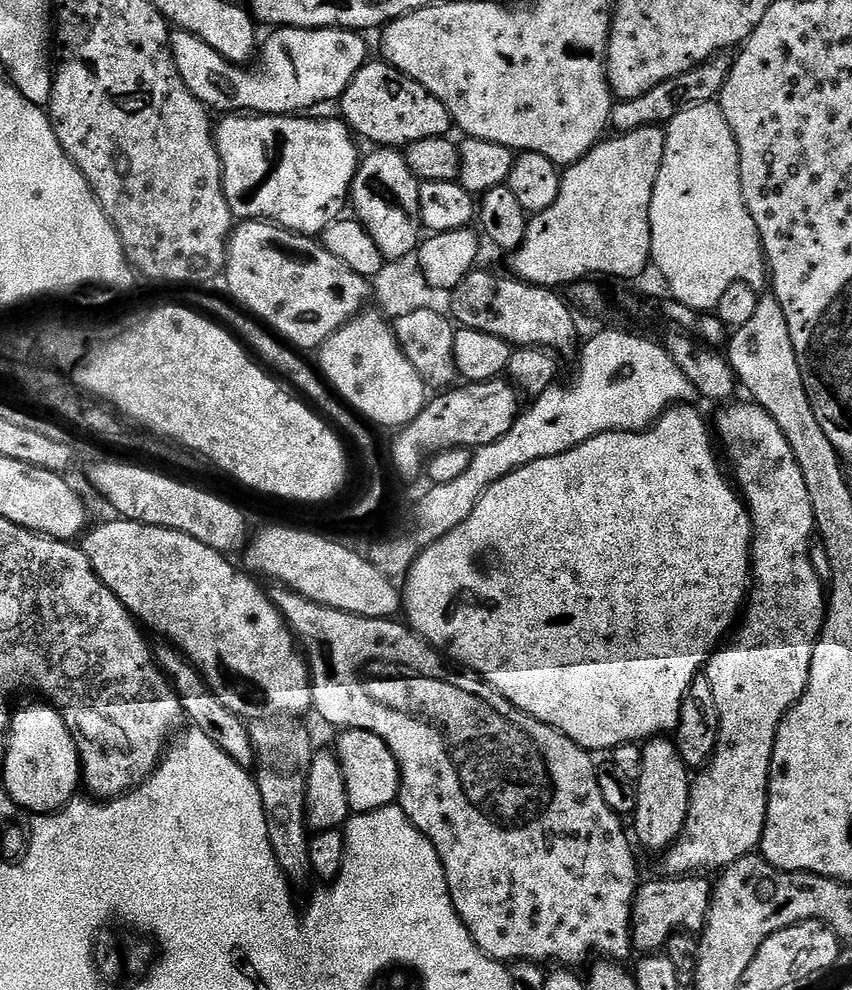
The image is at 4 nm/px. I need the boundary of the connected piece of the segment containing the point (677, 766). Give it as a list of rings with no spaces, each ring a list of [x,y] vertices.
[[[653,738],[643,745],[639,779],[635,781],[634,787],[636,813],[632,816],[631,831],[634,833],[635,843],[640,843],[644,848],[653,848],[657,854],[663,853],[669,845],[675,843],[684,828],[690,791],[690,769],[682,762],[671,739]]]

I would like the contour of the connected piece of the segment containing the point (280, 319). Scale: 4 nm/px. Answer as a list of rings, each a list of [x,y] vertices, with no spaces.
[[[258,220],[233,227],[224,253],[223,276],[227,295],[296,350],[319,349],[342,325],[365,311],[373,295],[369,277],[354,274],[348,264],[335,260],[324,251],[323,243]]]

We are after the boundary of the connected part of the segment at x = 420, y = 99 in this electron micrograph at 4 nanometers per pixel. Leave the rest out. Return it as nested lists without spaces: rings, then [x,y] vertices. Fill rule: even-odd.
[[[379,63],[362,65],[338,101],[339,115],[361,141],[369,140],[372,146],[400,150],[424,138],[448,136],[453,131],[452,116],[434,94],[396,71],[391,64]]]

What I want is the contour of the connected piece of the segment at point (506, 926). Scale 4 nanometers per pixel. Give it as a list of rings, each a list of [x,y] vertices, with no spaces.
[[[280,590],[280,591],[277,591],[277,593],[278,593],[278,594],[277,594],[277,596],[274,596],[274,603],[275,603],[275,605],[276,605],[276,607],[277,607],[277,608],[278,608],[278,609],[279,609],[279,611],[280,611],[280,615],[281,615],[281,616],[283,616],[283,617],[284,617],[284,619],[285,619],[285,621],[286,621],[286,623],[287,623],[287,625],[288,625],[288,627],[289,627],[289,629],[290,629],[290,631],[291,631],[291,633],[292,633],[292,635],[293,635],[293,637],[295,637],[295,639],[296,639],[296,640],[297,640],[297,641],[298,641],[298,644],[299,644],[299,647],[300,647],[300,648],[301,648],[301,649],[302,649],[302,655],[303,655],[303,657],[304,657],[304,659],[305,659],[305,661],[306,661],[306,663],[307,663],[307,666],[308,666],[308,675],[309,675],[309,676],[310,676],[310,677],[311,677],[311,679],[312,679],[312,708],[313,708],[313,709],[314,709],[314,712],[317,712],[317,714],[318,714],[318,715],[320,715],[320,716],[321,716],[321,718],[322,718],[322,719],[324,719],[324,720],[325,720],[325,722],[326,722],[326,723],[328,723],[328,724],[333,724],[333,726],[334,726],[334,727],[336,727],[336,730],[343,730],[343,729],[346,729],[346,728],[357,728],[357,729],[358,729],[358,730],[366,730],[366,731],[367,731],[367,732],[369,732],[369,733],[370,733],[370,734],[376,734],[376,735],[377,735],[377,736],[378,736],[378,738],[382,738],[382,742],[384,742],[384,743],[385,743],[385,746],[386,746],[386,747],[387,747],[387,748],[388,748],[388,750],[389,750],[389,752],[390,752],[390,754],[394,754],[394,758],[395,758],[395,759],[396,759],[396,766],[397,766],[397,770],[398,770],[398,771],[399,771],[399,772],[400,772],[400,794],[399,794],[399,797],[398,797],[398,806],[399,806],[399,807],[400,807],[400,809],[402,809],[402,810],[403,810],[403,811],[404,811],[404,813],[405,813],[405,814],[406,814],[406,818],[407,818],[407,819],[408,819],[408,821],[410,821],[410,823],[411,823],[411,824],[412,824],[412,825],[413,825],[413,826],[415,826],[415,828],[416,828],[416,829],[418,829],[418,831],[420,831],[420,832],[421,832],[421,833],[422,833],[422,834],[423,834],[423,836],[425,836],[425,838],[427,838],[427,839],[428,839],[428,840],[429,840],[429,842],[431,842],[431,843],[432,843],[432,845],[433,845],[433,846],[434,846],[434,850],[435,850],[435,851],[436,851],[436,853],[437,853],[437,854],[438,854],[438,858],[439,858],[439,859],[440,859],[440,862],[441,862],[441,864],[442,864],[442,866],[443,866],[443,867],[444,867],[444,878],[445,878],[445,880],[446,880],[446,882],[447,882],[447,883],[448,883],[448,894],[449,894],[449,896],[450,896],[450,898],[451,898],[451,899],[452,899],[452,906],[453,906],[453,908],[454,908],[454,910],[455,910],[455,911],[456,911],[456,913],[457,913],[457,915],[459,915],[459,916],[460,916],[460,921],[462,921],[462,922],[463,922],[463,923],[464,923],[464,925],[465,925],[465,926],[466,926],[466,930],[467,930],[467,931],[468,931],[468,933],[470,933],[470,935],[471,935],[471,936],[472,936],[472,940],[473,940],[473,942],[474,942],[474,943],[476,943],[476,944],[477,944],[477,945],[478,945],[478,946],[479,946],[479,948],[481,948],[481,950],[482,950],[482,951],[483,951],[483,952],[484,952],[484,953],[486,953],[486,955],[488,955],[488,956],[489,956],[489,957],[490,957],[490,958],[491,958],[491,959],[492,959],[492,960],[498,960],[498,961],[501,961],[501,962],[515,962],[515,961],[518,961],[518,960],[530,960],[530,961],[533,961],[533,962],[545,962],[545,961],[544,961],[544,960],[553,960],[553,961],[552,961],[552,962],[551,962],[551,963],[552,963],[552,964],[553,964],[553,965],[556,965],[556,966],[577,966],[577,965],[576,965],[576,964],[584,964],[584,963],[585,963],[585,964],[584,964],[584,965],[587,965],[587,964],[588,964],[588,963],[589,963],[589,961],[591,961],[591,960],[592,960],[592,959],[593,959],[593,957],[592,957],[592,958],[591,958],[591,956],[592,956],[592,955],[596,955],[596,958],[603,958],[603,959],[604,959],[604,960],[605,960],[605,961],[608,961],[608,962],[624,962],[624,959],[626,959],[626,958],[627,958],[627,956],[628,956],[628,955],[630,955],[630,954],[631,954],[631,955],[633,955],[633,952],[634,952],[634,949],[633,949],[633,947],[632,947],[632,938],[631,938],[631,923],[632,923],[632,899],[633,899],[633,898],[634,898],[634,897],[635,897],[635,896],[636,896],[636,890],[637,890],[637,887],[638,887],[638,879],[637,879],[637,880],[636,880],[636,856],[635,856],[635,854],[634,854],[634,853],[632,853],[632,848],[633,848],[633,845],[632,845],[632,844],[631,844],[631,843],[630,843],[630,836],[629,836],[629,833],[628,833],[628,832],[627,832],[627,831],[626,831],[626,828],[625,828],[625,832],[626,832],[626,833],[624,833],[624,828],[623,828],[623,826],[622,826],[622,825],[620,825],[620,820],[619,820],[619,818],[618,818],[618,817],[616,817],[616,816],[615,816],[615,814],[614,814],[614,813],[612,813],[612,812],[611,812],[611,810],[610,810],[610,809],[608,809],[608,804],[607,804],[607,802],[606,802],[606,801],[604,801],[604,796],[603,796],[603,794],[602,794],[602,793],[600,793],[600,784],[599,784],[599,782],[598,782],[598,781],[596,781],[596,772],[595,772],[595,770],[594,770],[594,769],[592,769],[592,760],[593,760],[593,757],[592,757],[592,756],[591,756],[591,755],[589,755],[589,753],[588,753],[588,752],[587,752],[587,751],[585,751],[585,749],[583,749],[583,748],[579,748],[579,747],[578,747],[578,745],[576,745],[576,744],[575,744],[575,743],[573,743],[573,741],[572,741],[572,740],[570,740],[570,739],[568,739],[568,738],[566,738],[566,737],[565,737],[565,736],[563,736],[563,737],[562,737],[562,738],[561,738],[561,739],[560,739],[560,752],[558,752],[558,750],[556,750],[556,754],[552,754],[552,756],[550,756],[550,760],[548,760],[548,766],[544,766],[544,764],[542,764],[542,770],[534,770],[534,772],[526,772],[526,750],[528,750],[528,746],[526,746],[526,737],[527,737],[527,736],[528,736],[528,735],[529,735],[529,733],[528,733],[528,732],[527,732],[527,731],[525,731],[525,729],[520,729],[520,728],[518,728],[518,727],[517,727],[517,726],[516,726],[516,725],[514,725],[514,724],[512,724],[512,723],[511,723],[511,722],[510,722],[510,721],[508,721],[508,720],[507,720],[507,718],[506,718],[506,717],[504,717],[504,716],[502,716],[502,715],[501,715],[501,714],[500,714],[500,713],[499,713],[499,712],[498,712],[498,711],[497,711],[497,710],[496,710],[496,709],[494,709],[494,708],[491,708],[491,706],[490,706],[490,705],[488,705],[488,704],[487,704],[487,702],[486,702],[486,701],[484,701],[484,700],[483,700],[483,698],[482,698],[482,697],[480,697],[480,696],[475,696],[475,694],[474,694],[474,693],[472,693],[472,692],[467,692],[467,690],[466,690],[466,689],[464,689],[464,688],[459,688],[459,686],[458,686],[458,685],[456,685],[456,684],[451,684],[451,682],[450,682],[450,681],[448,681],[448,680],[439,680],[439,678],[438,678],[438,677],[436,677],[436,676],[423,676],[423,674],[422,674],[422,673],[420,673],[420,672],[415,672],[415,670],[414,670],[414,669],[412,669],[412,668],[407,668],[407,666],[406,666],[406,665],[404,665],[404,664],[399,664],[399,662],[398,662],[398,661],[396,661],[396,652],[395,652],[395,650],[394,650],[394,649],[392,649],[392,648],[412,648],[412,647],[414,647],[414,646],[415,646],[415,644],[418,644],[418,638],[417,638],[417,636],[416,636],[416,634],[415,634],[415,633],[414,633],[414,632],[412,632],[412,631],[410,631],[410,630],[409,630],[409,629],[408,629],[408,628],[407,628],[407,627],[405,627],[405,625],[404,625],[404,624],[403,624],[403,623],[400,623],[400,624],[401,624],[401,625],[400,625],[400,624],[395,624],[395,623],[396,623],[396,622],[397,622],[397,621],[396,621],[396,620],[395,620],[395,619],[392,619],[392,618],[389,618],[389,619],[387,619],[387,620],[371,620],[371,619],[370,619],[370,618],[362,618],[362,617],[361,617],[361,616],[351,616],[351,615],[350,615],[350,614],[346,614],[346,613],[345,613],[345,612],[339,612],[339,611],[338,611],[338,610],[334,610],[334,609],[333,609],[333,608],[324,608],[324,607],[323,607],[323,606],[321,606],[321,604],[315,604],[315,603],[314,603],[314,602],[310,602],[310,601],[309,601],[309,600],[306,600],[306,599],[304,599],[304,598],[302,598],[302,597],[301,597],[301,596],[299,596],[299,595],[297,595],[297,593],[296,593],[296,592],[290,592],[290,591],[287,591],[287,590]]]

